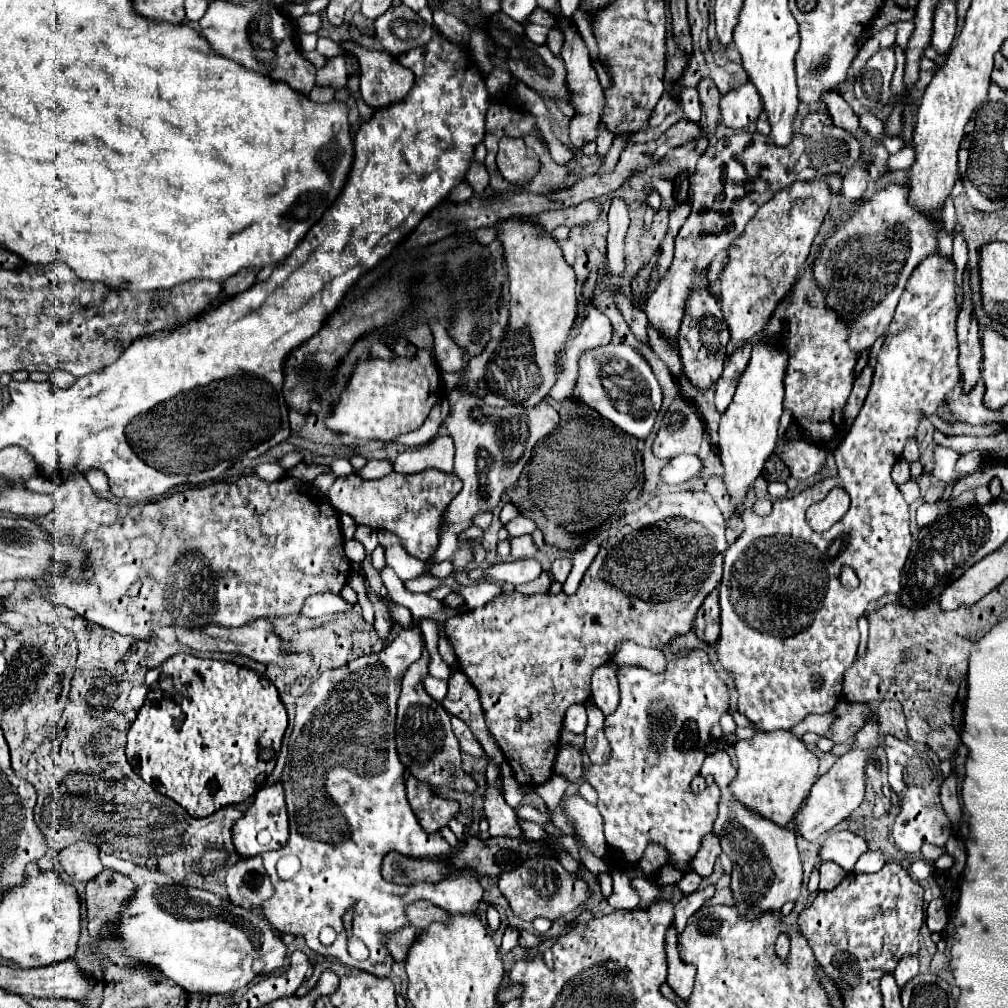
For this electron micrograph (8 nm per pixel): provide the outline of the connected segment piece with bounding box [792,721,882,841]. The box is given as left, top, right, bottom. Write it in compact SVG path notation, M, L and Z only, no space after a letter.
M872 721L866 723L864 729L856 735L854 747L844 757L840 757L826 775L822 775L814 783L804 807L800 807L800 811L794 815L794 821L792 821L794 833L798 837L802 837L804 841L816 841L820 835L830 831L834 825L848 819L850 813L862 803L862 799L864 799L864 765L868 759L874 757L874 749L880 745L880 739L882 739L882 733L880 733L878 725Z

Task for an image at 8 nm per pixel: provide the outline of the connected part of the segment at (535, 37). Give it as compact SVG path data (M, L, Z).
M528 25L526 27L526 35L534 41L534 43L546 43L546 39L548 39L548 33L546 33L546 29L542 29L542 27L534 27L534 25Z

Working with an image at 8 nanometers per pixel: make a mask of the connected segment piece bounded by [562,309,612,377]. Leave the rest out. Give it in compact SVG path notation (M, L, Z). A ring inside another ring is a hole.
M598 309L588 311L584 323L580 325L576 335L572 337L572 341L564 349L566 355L562 359L562 371L566 371L568 377L572 375L572 371L578 373L578 367L576 367L578 355L582 351L592 349L592 347L610 343L610 337L612 337L612 325L610 325L608 317L602 311L598 311Z

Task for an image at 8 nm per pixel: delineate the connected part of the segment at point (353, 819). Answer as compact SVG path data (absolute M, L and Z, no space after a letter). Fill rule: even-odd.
M412 619L412 627L404 627L390 643L384 645L382 651L372 655L360 655L354 661L346 663L340 669L332 669L322 673L312 687L298 697L296 701L296 717L294 729L288 741L288 761L282 773L282 785L286 789L286 805L290 815L290 839L286 847L280 851L264 853L264 869L272 881L276 895L260 907L264 919L278 933L292 933L304 937L306 945L324 957L334 957L348 967L356 967L368 971L372 975L384 977L390 973L392 955L382 945L386 933L408 925L404 917L404 909L416 899L428 899L434 905L450 911L450 913L470 913L476 911L482 899L482 887L472 873L460 873L440 883L418 883L412 887L386 883L380 875L382 857L388 851L398 851L408 857L438 857L444 859L452 853L452 847L440 837L440 833L428 835L420 825L416 815L412 813L406 791L404 791L404 767L396 753L396 699L400 695L400 679L404 671L416 663L422 655L422 631L420 619ZM284 855L296 855L300 859L300 871L290 881L280 881L276 875L276 863ZM352 909L352 933L362 939L368 947L370 957L366 961L356 961L350 957L346 949L346 927L344 915ZM322 927L332 927L338 933L338 939L332 945L322 945L318 941L318 931Z

